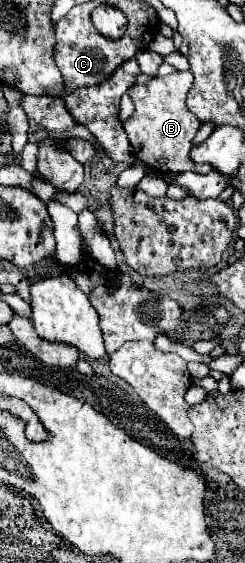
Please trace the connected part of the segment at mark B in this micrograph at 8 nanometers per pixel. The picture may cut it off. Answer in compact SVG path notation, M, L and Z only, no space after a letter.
M175 72L171 76L155 76L147 84L149 88L137 88L133 86L129 90L129 96L135 104L135 112L121 122L123 130L131 142L131 148L135 156L147 166L155 168L159 174L181 174L181 172L197 172L207 174L213 170L211 164L195 164L189 158L191 142L199 130L199 120L195 114L191 114L185 106L187 92L193 86L193 74L191 72Z

